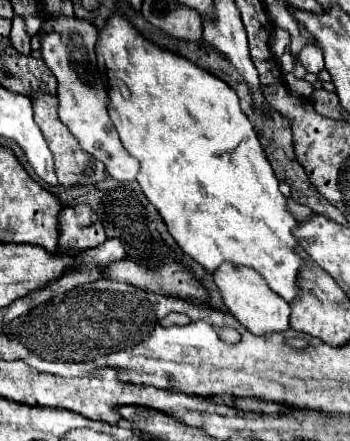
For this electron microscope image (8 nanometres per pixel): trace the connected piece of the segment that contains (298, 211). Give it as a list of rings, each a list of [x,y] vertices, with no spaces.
[[[287,198],[287,210],[291,210],[291,214],[301,222],[301,220],[307,220],[309,216],[311,216],[311,210],[309,208],[305,208],[305,206],[301,206],[301,204],[295,204],[293,200],[289,200]]]

